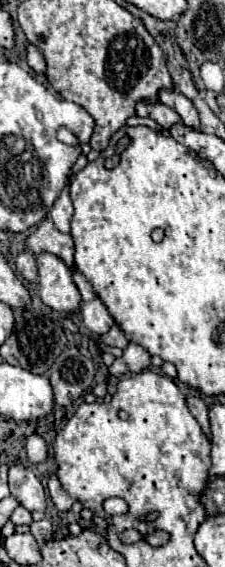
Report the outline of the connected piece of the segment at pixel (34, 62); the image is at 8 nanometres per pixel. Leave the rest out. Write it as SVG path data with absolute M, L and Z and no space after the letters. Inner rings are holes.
M27 44L27 64L37 72L37 74L45 74L47 70L47 64L45 64L45 58L41 54L41 50L35 46L35 44Z

